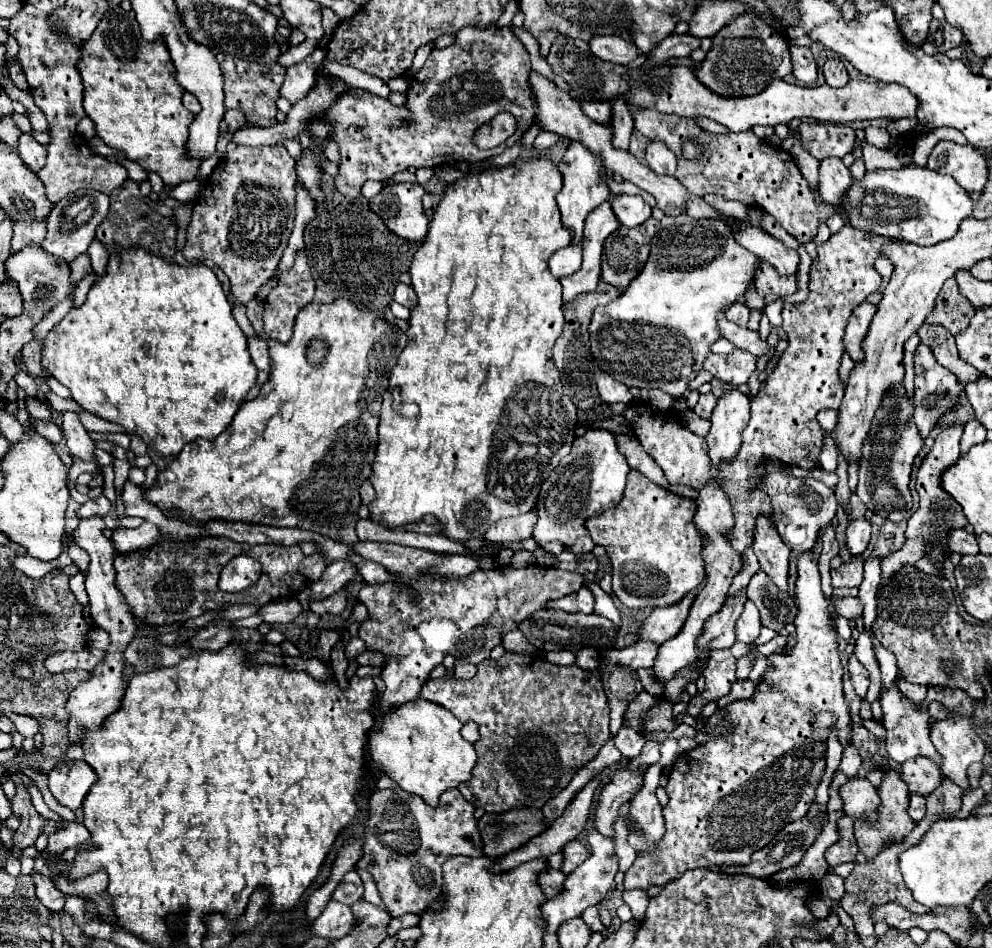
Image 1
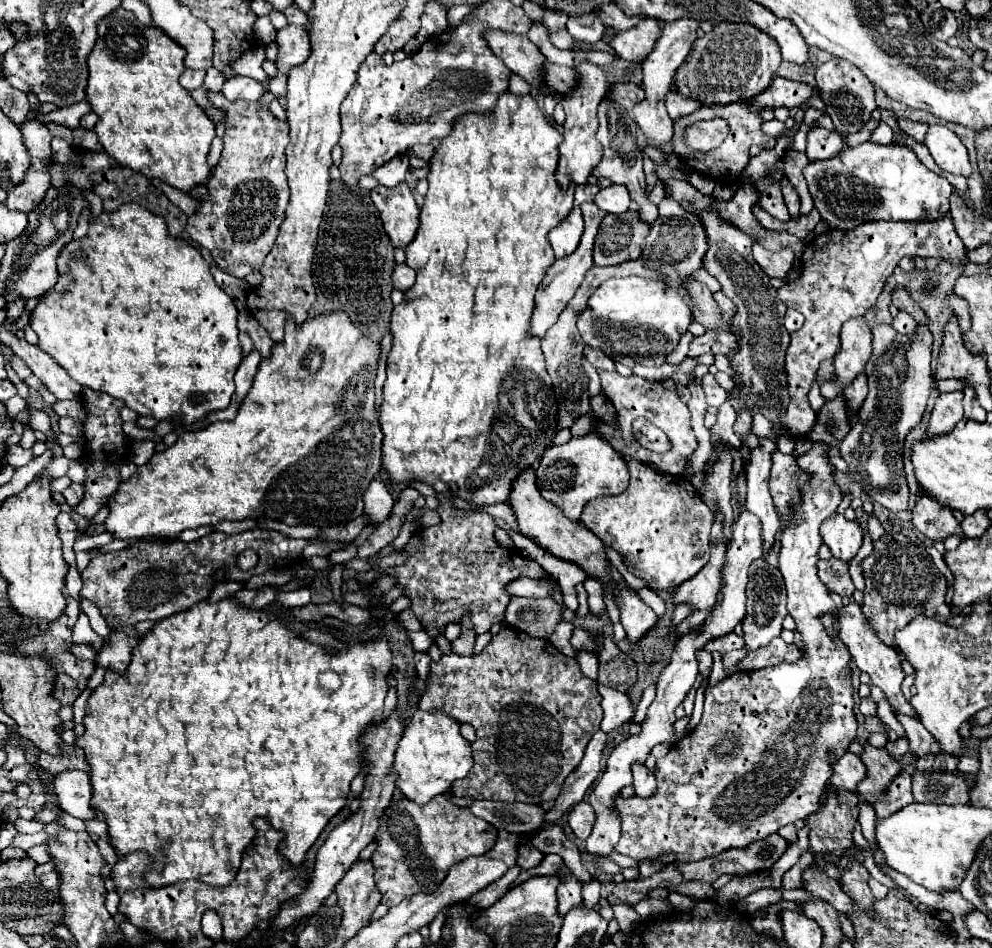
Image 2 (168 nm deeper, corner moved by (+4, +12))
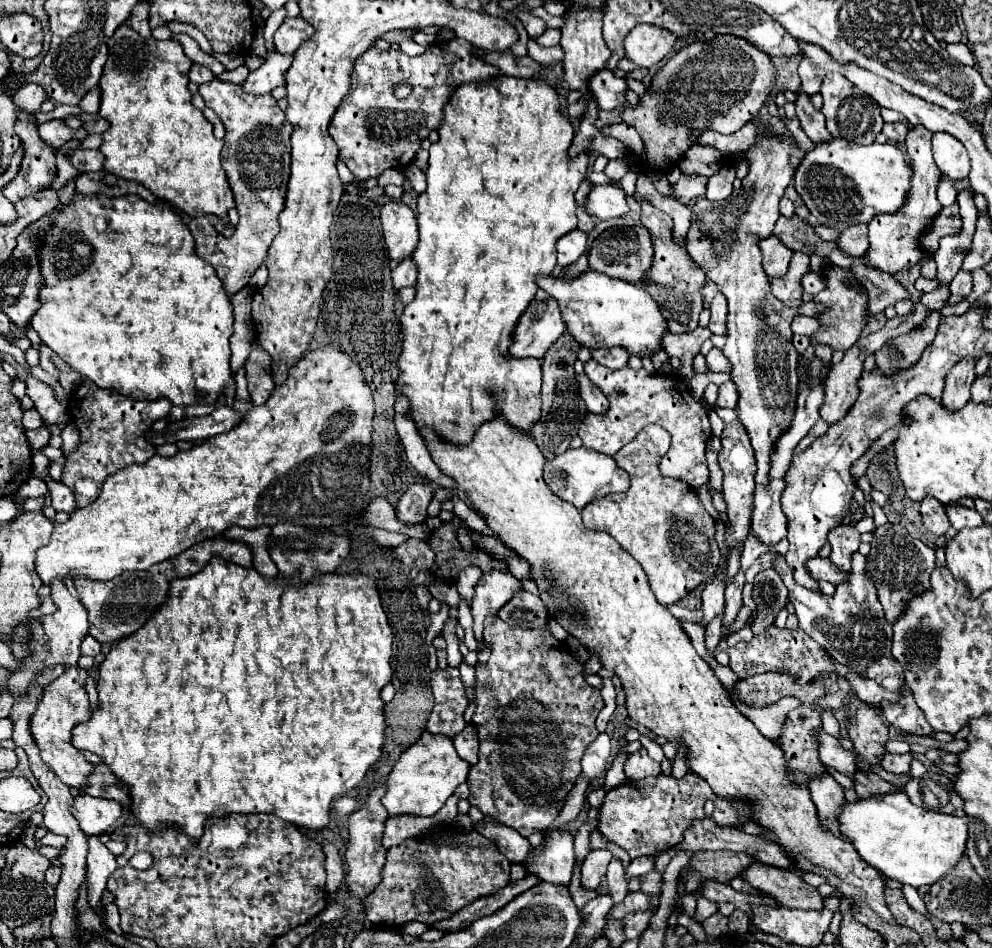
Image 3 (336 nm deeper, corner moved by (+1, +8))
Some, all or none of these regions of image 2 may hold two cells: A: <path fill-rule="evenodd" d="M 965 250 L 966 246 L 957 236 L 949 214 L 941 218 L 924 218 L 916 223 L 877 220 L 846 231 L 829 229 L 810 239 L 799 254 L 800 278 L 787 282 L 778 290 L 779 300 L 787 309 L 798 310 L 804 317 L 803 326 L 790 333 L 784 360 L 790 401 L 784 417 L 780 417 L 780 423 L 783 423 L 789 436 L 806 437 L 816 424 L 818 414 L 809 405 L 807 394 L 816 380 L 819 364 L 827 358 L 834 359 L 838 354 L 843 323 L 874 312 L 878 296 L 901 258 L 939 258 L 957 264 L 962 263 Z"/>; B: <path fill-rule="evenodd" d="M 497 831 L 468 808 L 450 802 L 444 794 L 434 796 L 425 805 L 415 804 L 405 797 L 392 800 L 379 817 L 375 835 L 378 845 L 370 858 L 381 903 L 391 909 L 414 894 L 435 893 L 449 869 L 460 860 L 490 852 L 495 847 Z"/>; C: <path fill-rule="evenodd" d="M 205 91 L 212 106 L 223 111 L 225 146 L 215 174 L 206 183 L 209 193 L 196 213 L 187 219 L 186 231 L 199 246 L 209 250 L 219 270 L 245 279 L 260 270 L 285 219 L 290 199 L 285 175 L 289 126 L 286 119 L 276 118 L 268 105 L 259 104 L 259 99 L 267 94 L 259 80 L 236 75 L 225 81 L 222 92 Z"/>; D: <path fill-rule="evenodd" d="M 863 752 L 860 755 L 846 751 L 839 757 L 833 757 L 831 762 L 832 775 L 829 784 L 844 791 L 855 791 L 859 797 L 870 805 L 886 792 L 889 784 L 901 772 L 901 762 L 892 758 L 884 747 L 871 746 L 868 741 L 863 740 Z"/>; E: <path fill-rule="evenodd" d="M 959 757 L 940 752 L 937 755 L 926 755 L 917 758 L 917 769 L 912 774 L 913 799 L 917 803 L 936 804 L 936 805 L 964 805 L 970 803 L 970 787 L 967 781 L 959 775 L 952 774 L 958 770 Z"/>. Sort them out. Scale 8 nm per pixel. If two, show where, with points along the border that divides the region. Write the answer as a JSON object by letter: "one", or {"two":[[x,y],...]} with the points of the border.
{"A":"one","B":"one","C":{"two":[[222,92],[232,102],[236,100],[257,101]]},"D":{"two":[[860,755],[860,760],[865,768],[865,775],[856,789]]},"E":{"two":[[917,769],[943,770],[951,773]]}}

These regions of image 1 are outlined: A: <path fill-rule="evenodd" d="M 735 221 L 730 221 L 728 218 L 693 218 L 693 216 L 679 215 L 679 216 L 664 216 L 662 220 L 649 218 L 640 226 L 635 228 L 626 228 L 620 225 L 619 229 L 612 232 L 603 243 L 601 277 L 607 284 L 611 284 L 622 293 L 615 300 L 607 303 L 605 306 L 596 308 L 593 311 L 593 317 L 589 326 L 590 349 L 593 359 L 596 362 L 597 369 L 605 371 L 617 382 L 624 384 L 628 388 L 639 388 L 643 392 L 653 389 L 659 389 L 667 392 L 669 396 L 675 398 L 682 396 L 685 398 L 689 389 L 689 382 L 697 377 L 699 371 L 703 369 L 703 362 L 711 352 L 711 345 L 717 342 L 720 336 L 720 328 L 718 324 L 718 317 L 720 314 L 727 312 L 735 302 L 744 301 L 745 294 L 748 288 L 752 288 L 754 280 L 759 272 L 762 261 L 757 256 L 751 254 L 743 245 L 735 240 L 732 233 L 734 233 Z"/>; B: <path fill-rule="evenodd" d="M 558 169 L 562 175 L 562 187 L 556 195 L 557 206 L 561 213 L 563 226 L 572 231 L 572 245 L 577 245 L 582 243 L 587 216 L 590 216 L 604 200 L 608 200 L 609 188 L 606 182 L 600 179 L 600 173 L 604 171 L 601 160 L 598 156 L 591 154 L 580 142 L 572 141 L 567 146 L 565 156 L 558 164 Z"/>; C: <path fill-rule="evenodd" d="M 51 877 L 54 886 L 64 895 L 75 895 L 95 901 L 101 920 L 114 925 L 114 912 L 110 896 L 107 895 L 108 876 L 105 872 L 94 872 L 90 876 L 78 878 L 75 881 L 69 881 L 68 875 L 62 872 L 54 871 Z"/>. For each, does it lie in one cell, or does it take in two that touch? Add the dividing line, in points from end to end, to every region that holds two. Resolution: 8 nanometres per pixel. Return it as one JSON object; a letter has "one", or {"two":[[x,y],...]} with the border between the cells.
{"A":{"two":[[660,221],[658,229],[650,241],[648,258],[641,271],[621,292]]},"B":"one","C":"one"}

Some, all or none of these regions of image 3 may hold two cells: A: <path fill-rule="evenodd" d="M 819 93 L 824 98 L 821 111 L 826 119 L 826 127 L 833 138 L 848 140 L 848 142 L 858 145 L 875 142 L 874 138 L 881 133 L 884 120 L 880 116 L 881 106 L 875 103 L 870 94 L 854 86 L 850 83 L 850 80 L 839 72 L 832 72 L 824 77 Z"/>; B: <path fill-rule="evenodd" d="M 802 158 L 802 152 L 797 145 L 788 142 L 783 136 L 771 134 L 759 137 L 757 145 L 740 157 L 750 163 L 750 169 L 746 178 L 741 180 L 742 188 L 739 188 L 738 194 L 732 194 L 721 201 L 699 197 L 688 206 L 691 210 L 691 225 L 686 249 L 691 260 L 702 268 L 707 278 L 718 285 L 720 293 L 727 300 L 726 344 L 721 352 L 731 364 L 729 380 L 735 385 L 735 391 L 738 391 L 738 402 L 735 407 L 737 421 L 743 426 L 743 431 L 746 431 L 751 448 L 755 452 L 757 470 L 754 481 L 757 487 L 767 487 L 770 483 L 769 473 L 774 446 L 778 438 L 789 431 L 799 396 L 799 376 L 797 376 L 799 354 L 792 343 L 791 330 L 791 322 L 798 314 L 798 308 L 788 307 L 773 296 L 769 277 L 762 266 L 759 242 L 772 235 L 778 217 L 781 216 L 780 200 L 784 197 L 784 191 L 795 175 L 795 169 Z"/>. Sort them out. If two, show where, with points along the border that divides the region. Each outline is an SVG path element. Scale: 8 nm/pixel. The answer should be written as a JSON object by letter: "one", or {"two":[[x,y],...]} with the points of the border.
{"A":"one","B":"one"}

